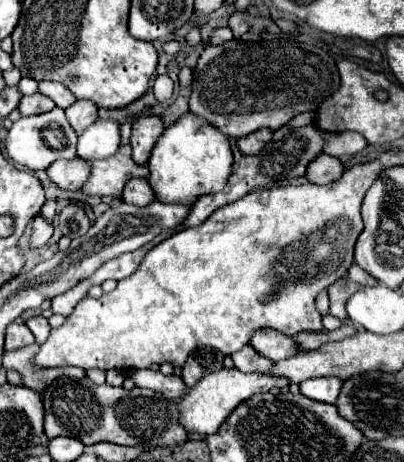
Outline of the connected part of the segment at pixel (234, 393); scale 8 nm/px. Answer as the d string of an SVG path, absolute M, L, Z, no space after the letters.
M223 367L211 375L205 375L205 379L201 379L201 383L191 387L189 393L177 403L177 409L181 415L181 425L187 429L189 437L211 435L227 419L227 415L233 411L233 407L237 407L239 403L243 403L245 399L249 399L255 393L267 393L271 387L285 387L285 385L289 385L289 379L285 379L285 377L273 377L271 373L267 373L267 375L243 373L235 367L233 369Z

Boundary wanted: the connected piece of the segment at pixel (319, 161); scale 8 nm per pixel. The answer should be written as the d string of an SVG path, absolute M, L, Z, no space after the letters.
M317 155L317 159L313 159L313 163L309 163L307 171L305 171L305 179L309 183L315 185L327 185L337 181L343 175L343 165L337 157L331 155Z

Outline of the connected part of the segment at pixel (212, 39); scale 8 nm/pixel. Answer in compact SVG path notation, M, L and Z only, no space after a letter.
M219 27L219 29L215 29L215 31L209 35L209 43L211 43L211 45L221 45L221 43L225 43L225 41L229 41L229 39L233 39L233 33L231 33L229 27Z

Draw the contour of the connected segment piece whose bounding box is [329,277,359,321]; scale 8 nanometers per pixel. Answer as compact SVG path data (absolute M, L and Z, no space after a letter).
M337 279L331 287L329 287L329 313L341 321L347 321L347 311L345 311L345 303L347 299L359 289L357 283L349 283L349 279Z

